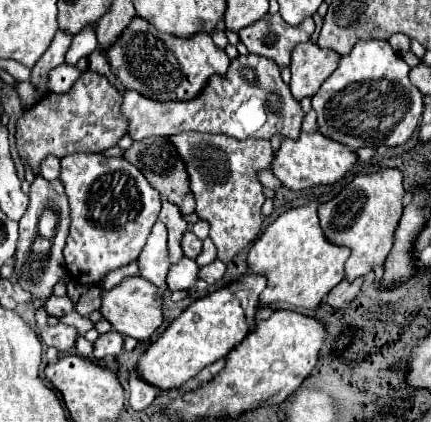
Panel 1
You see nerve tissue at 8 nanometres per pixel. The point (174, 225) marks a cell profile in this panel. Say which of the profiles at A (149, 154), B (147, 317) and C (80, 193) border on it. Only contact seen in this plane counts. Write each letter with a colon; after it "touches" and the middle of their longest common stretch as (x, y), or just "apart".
A: touches (175, 204)
B: apart
C: touches (160, 209)

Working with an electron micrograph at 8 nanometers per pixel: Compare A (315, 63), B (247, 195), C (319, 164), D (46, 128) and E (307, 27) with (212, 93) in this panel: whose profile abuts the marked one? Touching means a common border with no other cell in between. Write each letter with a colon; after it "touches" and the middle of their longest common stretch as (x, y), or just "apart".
A: touches (292, 93)
B: touches (220, 132)
C: touches (292, 138)
D: touches (122, 112)
E: touches (266, 58)

